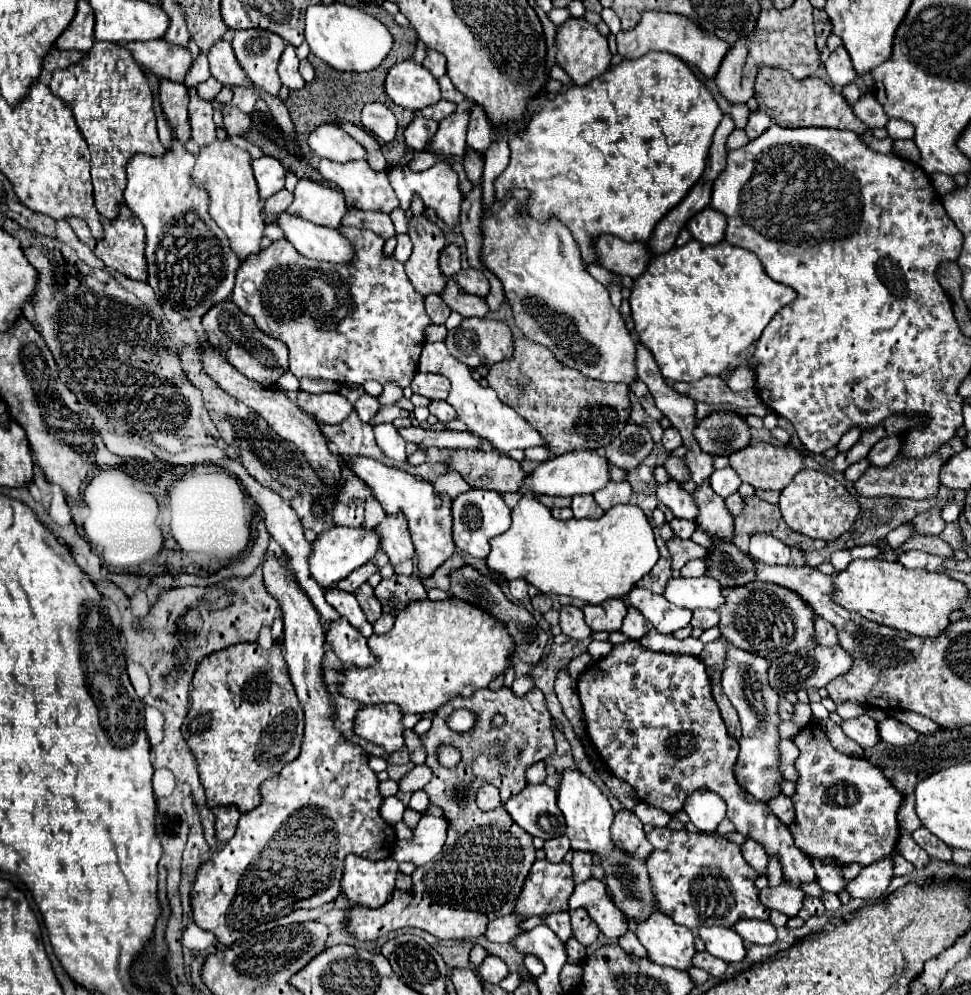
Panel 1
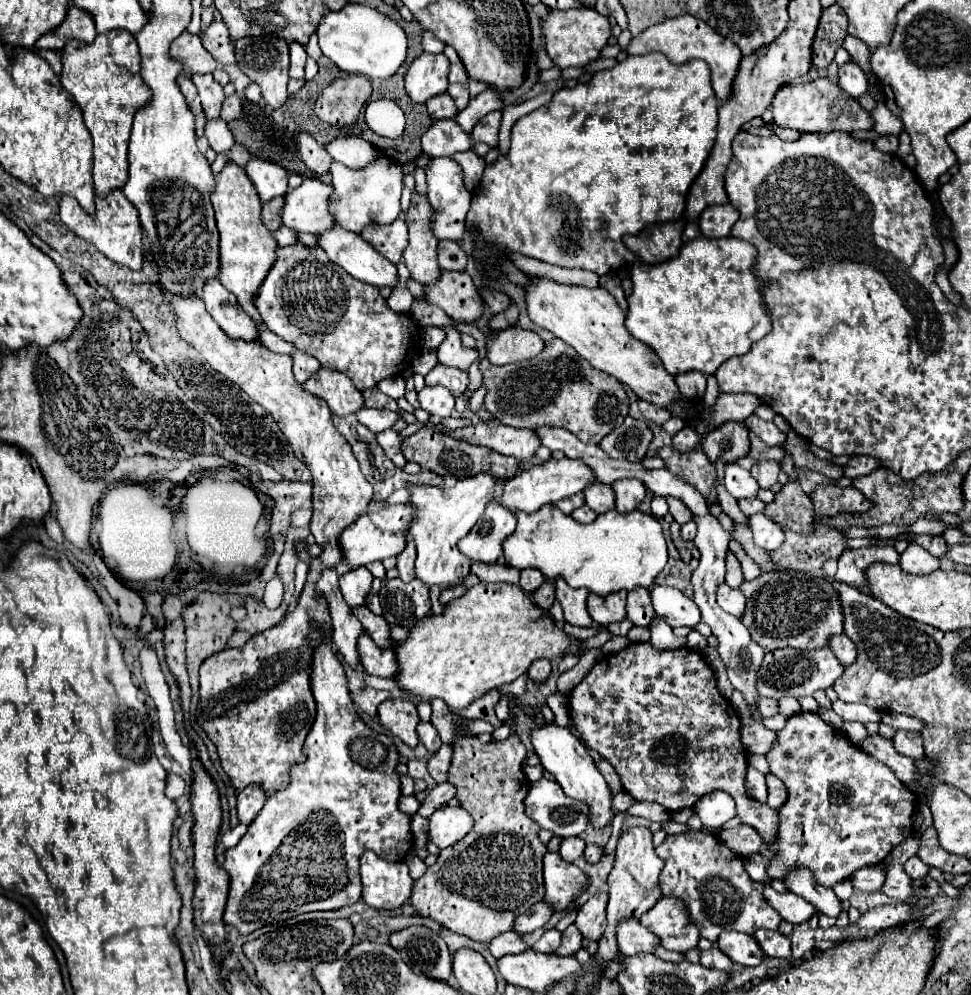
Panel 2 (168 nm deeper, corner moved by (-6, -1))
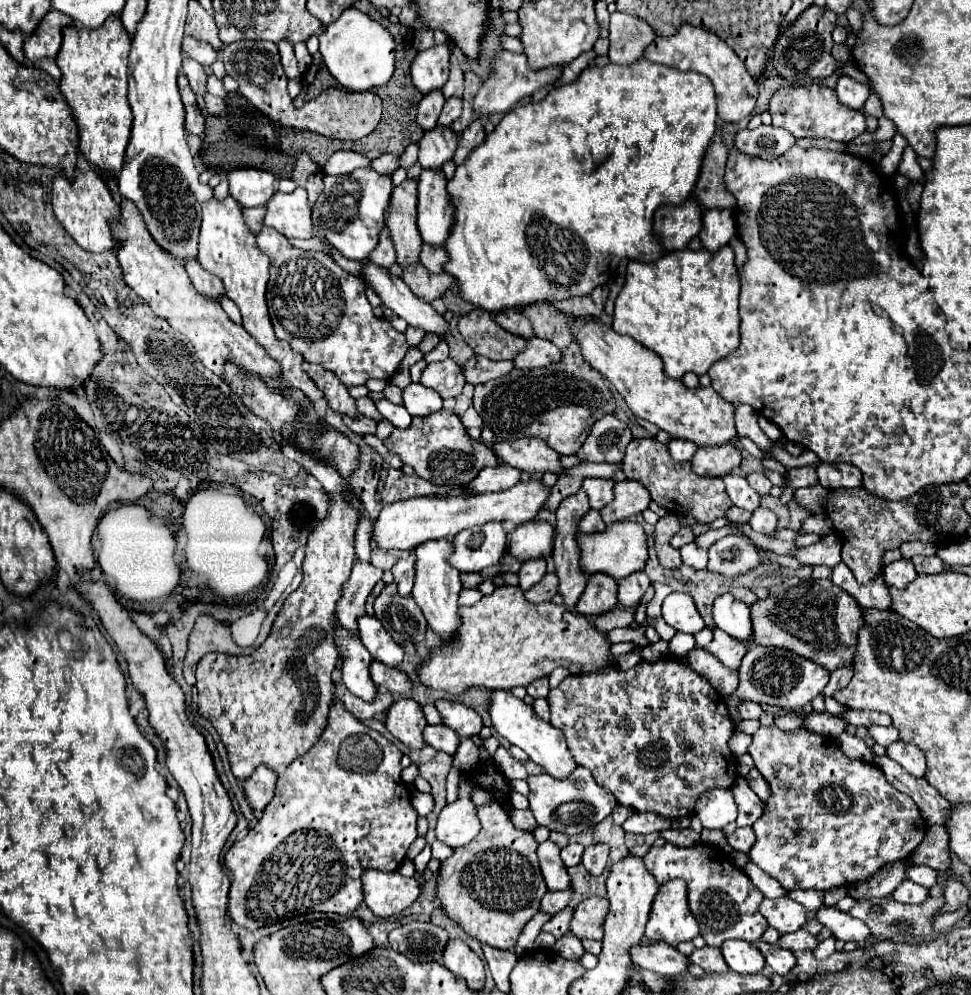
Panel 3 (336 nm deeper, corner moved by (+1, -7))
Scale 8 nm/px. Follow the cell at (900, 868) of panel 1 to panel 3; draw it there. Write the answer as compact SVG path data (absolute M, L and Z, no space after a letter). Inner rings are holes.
M909 867L907 869L907 877L913 881L913 883L919 883L923 887L933 887L935 881L937 881L937 873L931 871L929 867Z

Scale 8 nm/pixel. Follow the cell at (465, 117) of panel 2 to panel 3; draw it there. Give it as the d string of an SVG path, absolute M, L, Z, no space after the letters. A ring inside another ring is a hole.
M501 51L495 63L495 71L491 73L491 77L483 83L483 87L479 89L479 93L473 99L473 111L481 117L481 115L491 115L491 113L507 113L519 99L523 99L525 95L531 95L533 91L541 89L543 85L551 85L561 77L561 67L551 67L545 71L529 71L527 65L527 57L525 55L517 55L511 51Z

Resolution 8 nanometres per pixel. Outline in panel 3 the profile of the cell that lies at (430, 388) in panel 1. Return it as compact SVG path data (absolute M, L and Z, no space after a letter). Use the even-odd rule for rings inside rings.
M449 357L441 363L429 363L421 375L421 383L437 391L443 399L451 399L461 393L465 379L461 375L461 367Z

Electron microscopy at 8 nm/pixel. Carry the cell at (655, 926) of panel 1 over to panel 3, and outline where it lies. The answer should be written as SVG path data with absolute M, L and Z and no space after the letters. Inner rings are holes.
M675 879L661 885L651 907L645 937L677 947L679 943L691 941L697 935L699 927L687 905L685 883Z

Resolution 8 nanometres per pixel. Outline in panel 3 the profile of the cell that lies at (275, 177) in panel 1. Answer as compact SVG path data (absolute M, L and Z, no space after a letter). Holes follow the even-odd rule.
M233 169L229 175L229 193L243 205L243 207L259 207L265 205L273 193L277 179L259 169Z

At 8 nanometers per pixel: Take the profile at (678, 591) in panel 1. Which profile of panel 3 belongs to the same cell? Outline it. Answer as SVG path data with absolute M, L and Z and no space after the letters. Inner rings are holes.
M725 593L715 599L713 603L713 621L719 629L725 633L739 637L739 639L751 639L751 619L749 619L749 607L743 601L737 601L731 593Z

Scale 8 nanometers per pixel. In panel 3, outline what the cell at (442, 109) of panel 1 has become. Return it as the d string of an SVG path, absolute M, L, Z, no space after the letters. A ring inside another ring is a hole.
M439 89L431 91L427 97L421 99L419 109L417 109L417 123L419 123L419 127L423 131L429 131L433 125L437 125L443 103L445 103L445 97L443 97L443 93Z

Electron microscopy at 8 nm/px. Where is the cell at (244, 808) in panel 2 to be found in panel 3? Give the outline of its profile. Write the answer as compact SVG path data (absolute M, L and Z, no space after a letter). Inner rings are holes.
M257 767L257 771L243 783L245 799L255 815L259 815L267 807L267 803L273 799L275 781L277 781L275 771L269 771L267 767Z

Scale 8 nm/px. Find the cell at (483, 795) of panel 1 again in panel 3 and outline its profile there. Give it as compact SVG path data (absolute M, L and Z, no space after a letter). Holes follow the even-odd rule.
M577 767L577 773L573 773L569 779L563 781L555 781L549 775L531 775L527 779L529 783L529 809L537 821L537 825L543 825L551 831L563 833L567 837L579 835L583 831L587 831L589 827L601 823L605 817L609 817L609 813L613 811L613 807L617 805L617 799L613 797L613 793L605 787L601 787L595 777L583 769Z

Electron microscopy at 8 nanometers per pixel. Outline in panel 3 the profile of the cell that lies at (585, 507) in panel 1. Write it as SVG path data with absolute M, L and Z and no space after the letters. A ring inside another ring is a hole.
M595 477L583 479L581 489L589 495L591 509L599 511L613 501L613 485L615 485L613 479L595 479Z

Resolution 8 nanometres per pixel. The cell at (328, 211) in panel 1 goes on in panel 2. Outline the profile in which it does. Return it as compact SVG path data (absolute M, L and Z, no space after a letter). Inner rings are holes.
M304 179L298 189L284 195L282 225L296 229L300 233L322 233L334 227L334 217L328 211L328 199L332 195L332 185L320 179Z

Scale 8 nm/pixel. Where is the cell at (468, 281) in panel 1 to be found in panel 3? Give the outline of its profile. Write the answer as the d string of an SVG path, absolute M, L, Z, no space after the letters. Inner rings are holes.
M505 309L505 311L499 311L493 315L493 319L507 331L515 333L515 335L521 335L525 339L529 339L533 335L533 329L531 329L531 323L527 317L523 317L519 311L515 309Z

